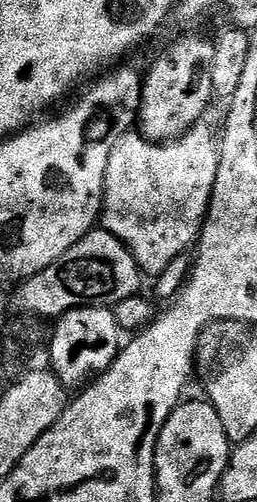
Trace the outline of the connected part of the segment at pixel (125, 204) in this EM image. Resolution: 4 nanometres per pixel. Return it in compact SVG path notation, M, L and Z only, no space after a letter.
M198 123L193 125L187 133L184 133L182 137L177 138L176 141L163 141L163 142L155 142L155 141L148 141L147 138L142 137L140 132L137 131L130 131L124 133L122 137L120 137L117 142L115 143L115 147L111 147L111 155L107 159L107 175L105 176L105 201L101 205L101 215L99 218L100 224L103 226L108 233L111 235L115 235L115 239L119 239L121 242L126 245L129 250L131 251L131 255L135 259L135 263L141 269L142 274L148 275L150 273L150 278L155 279L162 273L163 271L167 271L167 267L171 267L171 263L175 260L176 257L182 256L186 252L185 248L192 246L194 242L198 240L199 234L201 232L202 225L205 224L205 214L209 212L209 200L213 197L213 188L215 187L215 179L217 178L217 168L219 167L219 145L218 142L215 140L215 133L213 137L213 129L209 125L205 125L206 123Z

